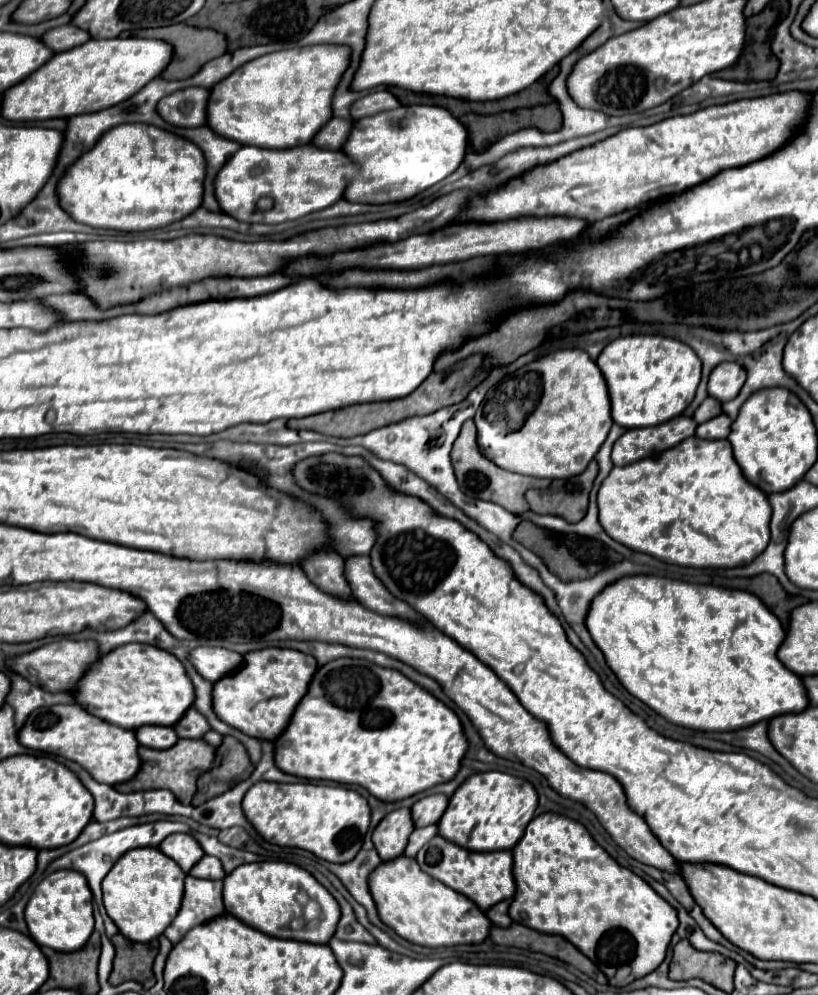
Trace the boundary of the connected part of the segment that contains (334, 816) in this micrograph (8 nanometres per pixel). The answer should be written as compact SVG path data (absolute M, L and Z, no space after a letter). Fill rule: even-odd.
M269 781L255 783L243 799L243 811L247 819L253 823L257 833L273 845L299 847L331 863L351 861L359 853L371 823L367 799L357 791L343 787L313 783L297 785L299 787L287 787L287 783L283 785Z

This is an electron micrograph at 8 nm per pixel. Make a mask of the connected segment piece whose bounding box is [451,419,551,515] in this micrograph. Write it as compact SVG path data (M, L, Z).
M473 419L463 423L463 429L453 445L453 451L451 451L451 461L455 467L459 487L461 487L461 491L465 491L465 495L483 499L483 501L493 501L493 503L505 507L507 511L513 511L515 515L523 515L529 509L529 505L525 501L527 489L531 489L531 487L543 489L543 487L549 487L549 483L551 483L551 479L533 479L533 477L505 471L505 469L497 467L495 463L491 463L489 459L485 459L477 447L477 429L475 429Z

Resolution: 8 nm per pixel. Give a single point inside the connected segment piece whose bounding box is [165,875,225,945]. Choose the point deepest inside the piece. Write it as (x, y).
(202, 901)

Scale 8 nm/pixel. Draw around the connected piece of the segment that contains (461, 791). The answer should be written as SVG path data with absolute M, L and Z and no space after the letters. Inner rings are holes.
M491 771L471 775L451 797L451 803L437 823L439 835L469 851L513 849L523 837L527 823L537 809L537 791L525 779Z

